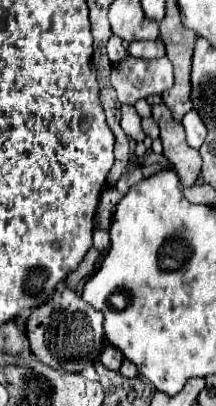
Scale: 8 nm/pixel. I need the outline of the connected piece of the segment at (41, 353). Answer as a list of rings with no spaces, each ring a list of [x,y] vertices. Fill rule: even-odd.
[[[59,287],[53,299],[35,307],[27,319],[27,337],[31,341],[33,355],[57,371],[79,373],[85,365],[97,363],[103,351],[103,335],[103,315],[67,287]]]

